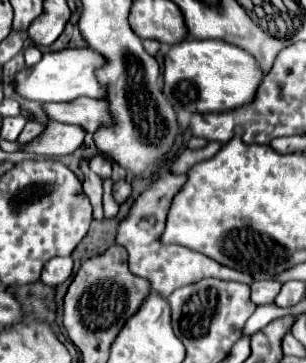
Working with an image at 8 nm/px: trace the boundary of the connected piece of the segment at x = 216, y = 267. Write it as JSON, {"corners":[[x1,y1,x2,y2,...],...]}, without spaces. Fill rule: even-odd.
{"corners":[[163,172,155,182,151,182,147,186,145,192,141,192,137,196,137,200,133,202,127,218,119,224,117,228,117,236,115,236,115,242,119,246,123,246,127,252,129,252,129,270,135,274,135,276,141,276,145,280,151,282,151,288,157,290,163,298,169,298,169,294,181,286,187,286,195,280,203,280,205,276,209,278,221,278,221,280,237,280,237,282,247,282,251,284,253,278,245,272,239,272,239,270,233,270,233,268,227,268,199,252,191,252,189,248,183,248,183,246,163,246,159,242,159,236,165,228,165,218,167,218,167,210,171,206,171,198,173,194,183,186,185,182,185,174,177,176,177,174,171,174,171,172]]}

